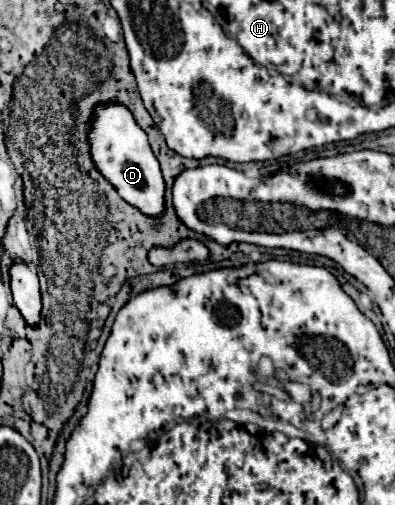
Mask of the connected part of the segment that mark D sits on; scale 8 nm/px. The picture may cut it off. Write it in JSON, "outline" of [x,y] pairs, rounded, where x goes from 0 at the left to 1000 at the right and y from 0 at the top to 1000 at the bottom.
{"outline":[[[248,204],[238,208],[228,232],[228,315],[238,335],[294,374],[294,382],[365,418],[365,426],[400,426],[415,414],[415,354],[405,343],[405,323],[390,311],[370,263],[344,244],[329,216],[309,204]]]}

